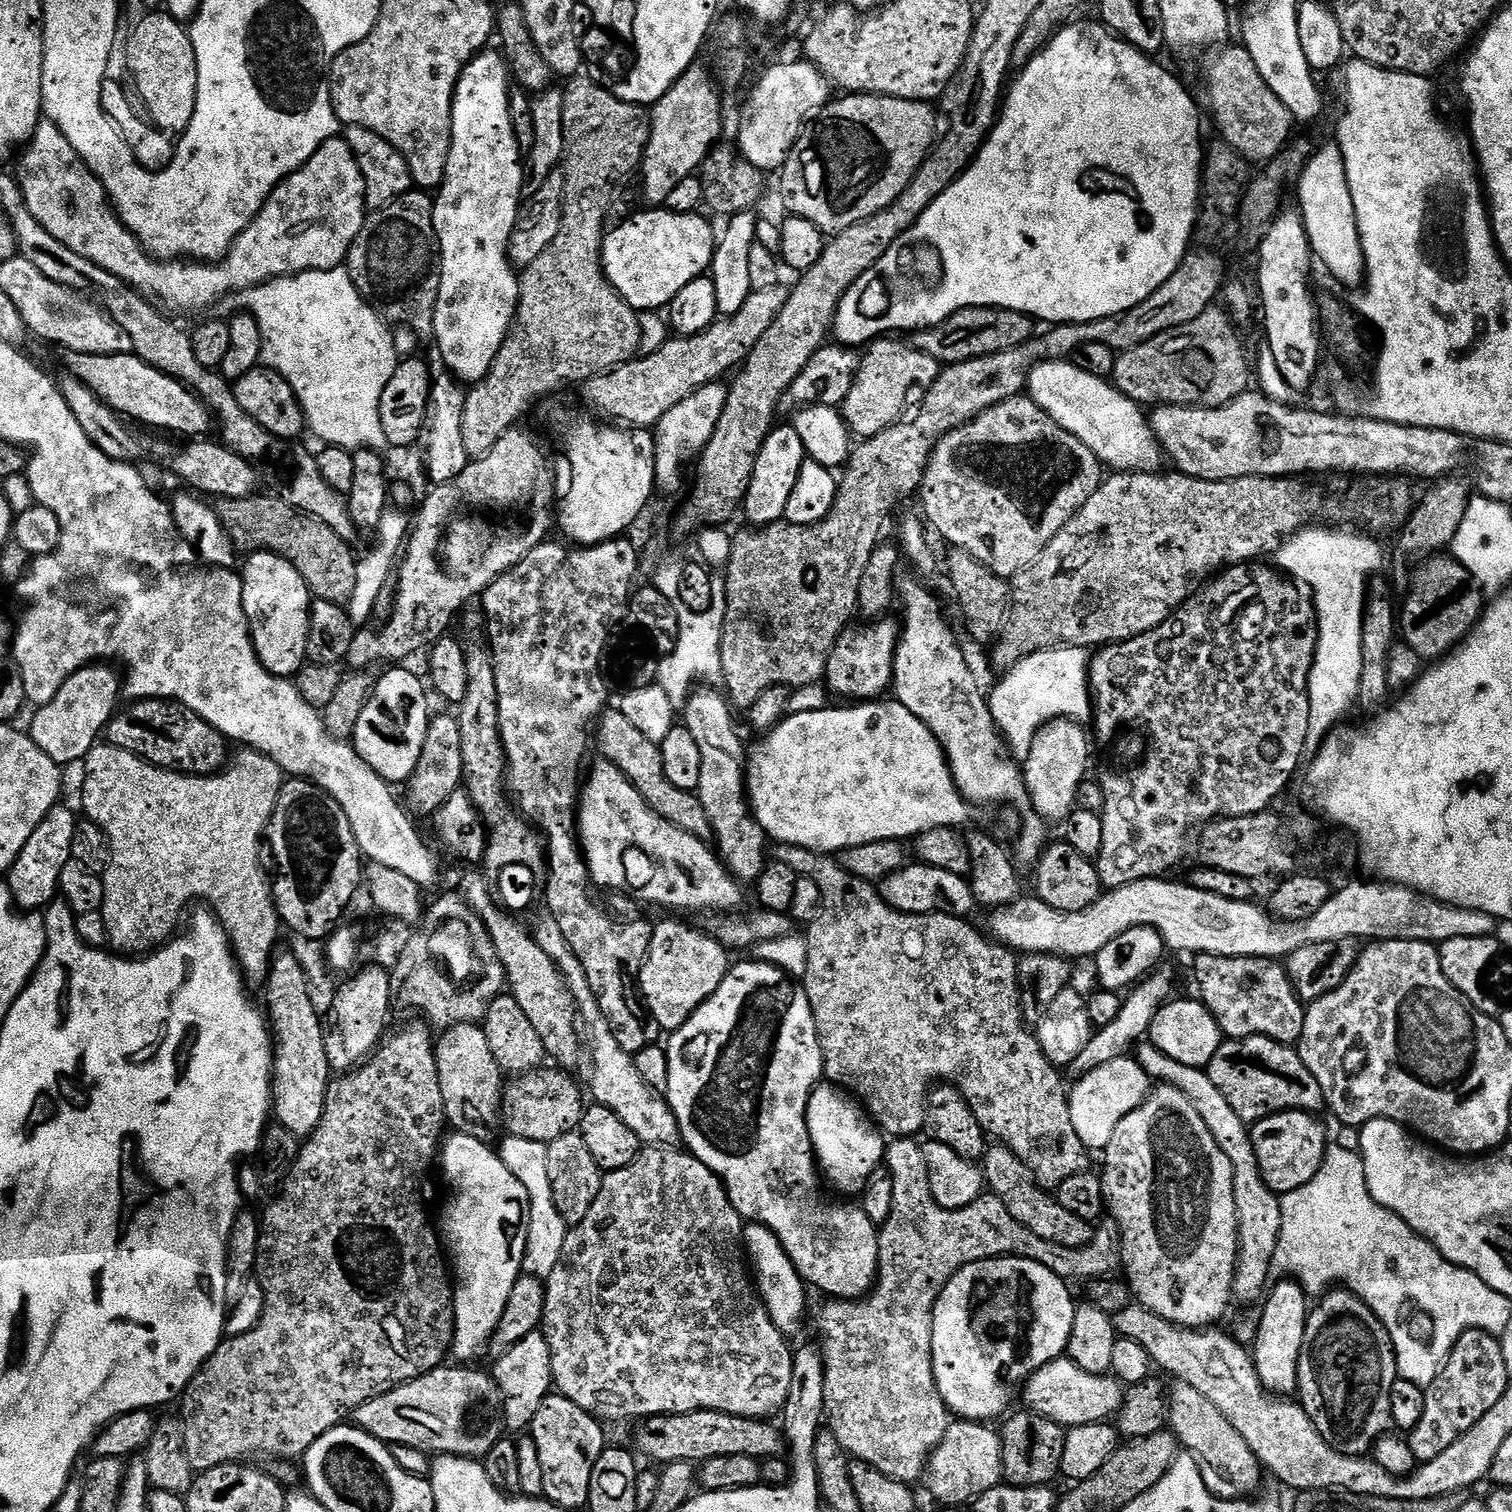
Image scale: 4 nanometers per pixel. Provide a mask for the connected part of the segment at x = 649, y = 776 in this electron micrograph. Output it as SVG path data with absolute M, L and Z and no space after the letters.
M612 706L600 715L598 723L595 725L594 744L600 747L599 755L608 760L642 794L642 798L666 822L678 826L678 830L686 830L694 838L708 842L712 840L712 827L708 825L706 810L700 804L700 797L696 792L678 790L678 786L670 783L670 778L666 778L666 770L662 766L662 750L660 745L650 742L646 734L641 734L636 727L626 718L626 714L620 712L619 707Z

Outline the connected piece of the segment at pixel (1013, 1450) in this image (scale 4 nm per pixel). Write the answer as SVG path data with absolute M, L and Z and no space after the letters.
M1013 1411L1003 1421L1004 1428L999 1429L1004 1480L1014 1488L1038 1488L1051 1485L1053 1483L1051 1480L1061 1475L1060 1463L1065 1429L1058 1422L1040 1416L1036 1412L1019 1411L1016 1413Z

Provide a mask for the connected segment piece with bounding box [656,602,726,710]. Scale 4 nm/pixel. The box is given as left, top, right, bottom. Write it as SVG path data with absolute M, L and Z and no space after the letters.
M713 602L704 612L691 612L682 607L677 607L678 622L680 623L680 637L676 643L676 649L667 653L660 660L658 666L658 674L656 675L656 683L662 686L662 690L666 690L670 702L678 710L683 709L688 703L688 697L692 695L696 684L699 680L716 680L722 677L722 654L720 653L720 639L722 638L722 630L720 627L724 625L724 615L726 614L726 606L723 602Z

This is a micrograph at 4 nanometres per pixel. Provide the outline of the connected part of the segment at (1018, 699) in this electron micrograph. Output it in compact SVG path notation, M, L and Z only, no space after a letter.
M1047 648L1044 652L1035 652L1026 657L1025 660L1017 662L1013 668L999 677L996 689L987 697L988 709L992 712L992 720L996 723L999 735L1017 752L1020 758L1028 755L1030 742L1034 740L1034 734L1044 724L1051 720L1074 720L1077 722L1091 721L1094 713L1092 711L1092 694L1088 683L1088 666L1090 656L1085 649L1069 648Z

